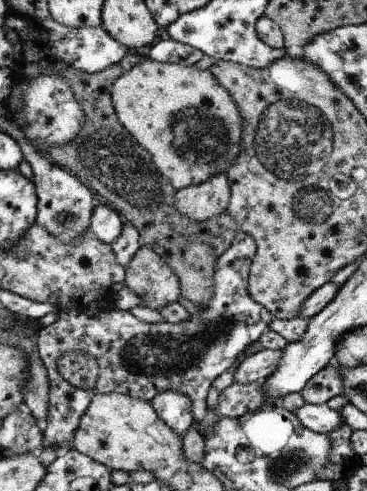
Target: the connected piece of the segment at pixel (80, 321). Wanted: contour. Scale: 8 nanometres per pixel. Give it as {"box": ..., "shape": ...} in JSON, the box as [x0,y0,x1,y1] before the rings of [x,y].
{"box":[38,230,274,451],"shape":[[[238,230],[230,248],[215,266],[214,294],[208,306],[200,307],[198,314],[191,314],[188,322],[151,324],[139,320],[130,311],[109,307],[94,315],[68,310],[59,315],[56,323],[41,328],[38,351],[50,383],[43,446],[60,451],[72,449],[74,432],[91,400],[90,392],[74,388],[58,374],[56,360],[68,352],[82,352],[98,362],[100,376],[94,393],[122,393],[151,402],[164,390],[180,390],[180,394],[186,394],[192,402],[192,416],[198,432],[201,435],[210,432],[218,420],[222,420],[216,412],[207,411],[206,396],[212,382],[222,372],[230,370],[250,344],[260,340],[274,317],[248,292],[249,272],[256,251],[254,238]]]}

